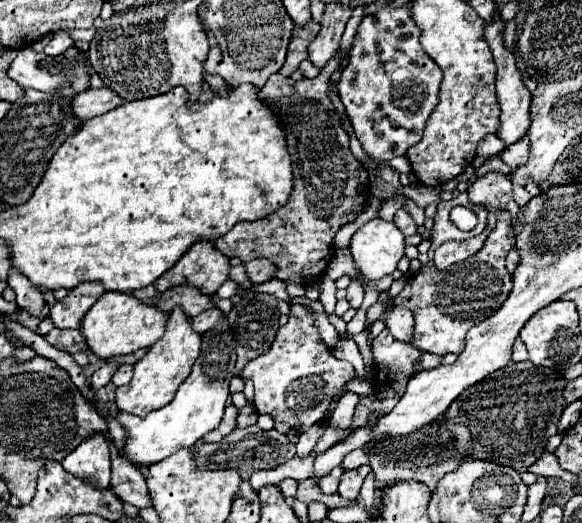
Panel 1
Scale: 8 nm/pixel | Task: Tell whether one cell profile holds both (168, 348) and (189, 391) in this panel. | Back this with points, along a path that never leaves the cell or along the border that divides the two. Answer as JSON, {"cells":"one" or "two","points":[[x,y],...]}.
{"cells":"two","points":[[142,418],[172,401],[182,382],[185,382],[185,379],[190,375],[195,361],[200,355],[202,335]]}

